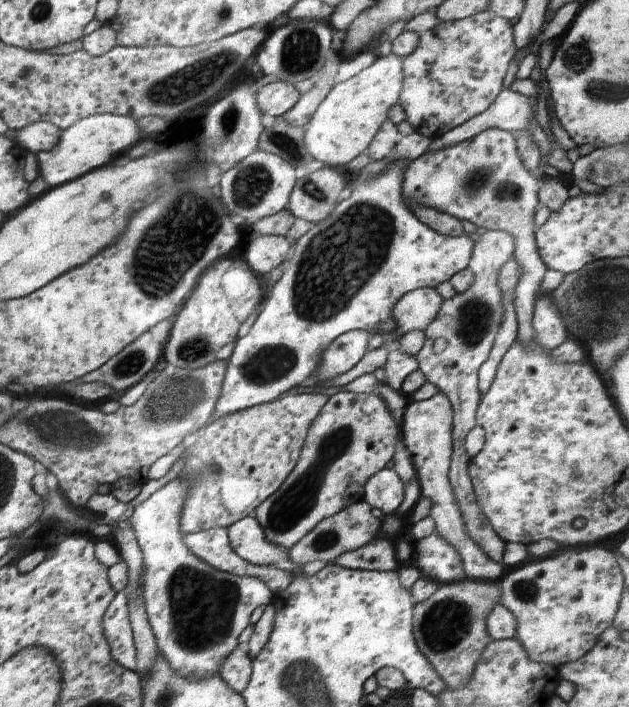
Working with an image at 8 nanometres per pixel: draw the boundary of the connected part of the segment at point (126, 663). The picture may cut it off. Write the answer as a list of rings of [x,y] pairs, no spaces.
[[[126,590],[114,595],[114,600],[106,609],[103,626],[112,658],[126,670],[134,672],[136,648],[134,648],[134,633],[129,621]]]

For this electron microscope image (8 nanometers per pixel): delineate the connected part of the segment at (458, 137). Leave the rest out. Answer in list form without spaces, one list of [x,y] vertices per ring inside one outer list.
[[[502,89],[496,100],[484,112],[469,118],[455,129],[442,134],[440,138],[432,139],[426,152],[444,150],[474,138],[488,128],[500,128],[510,132],[524,132],[530,128],[534,118],[534,110],[528,102],[528,97],[515,89]]]

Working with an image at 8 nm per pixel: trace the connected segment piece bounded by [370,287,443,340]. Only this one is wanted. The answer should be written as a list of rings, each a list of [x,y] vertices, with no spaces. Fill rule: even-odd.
[[[430,287],[414,289],[396,302],[392,310],[395,323],[392,328],[372,330],[370,335],[382,333],[385,339],[391,340],[402,337],[412,330],[425,331],[428,324],[436,318],[442,303],[443,298],[436,289]]]

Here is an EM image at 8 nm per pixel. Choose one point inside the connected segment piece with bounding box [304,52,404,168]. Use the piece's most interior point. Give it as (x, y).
(345, 122)

